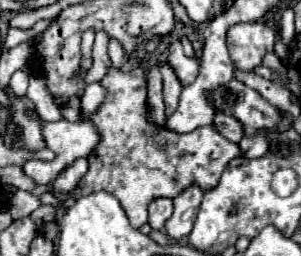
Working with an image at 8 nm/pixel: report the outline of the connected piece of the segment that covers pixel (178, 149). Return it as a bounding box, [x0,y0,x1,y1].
[70,68,240,228]

